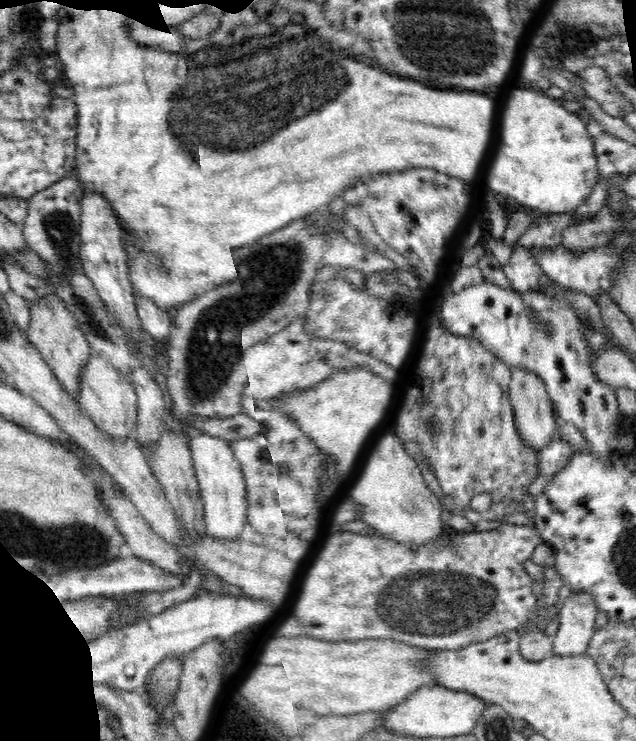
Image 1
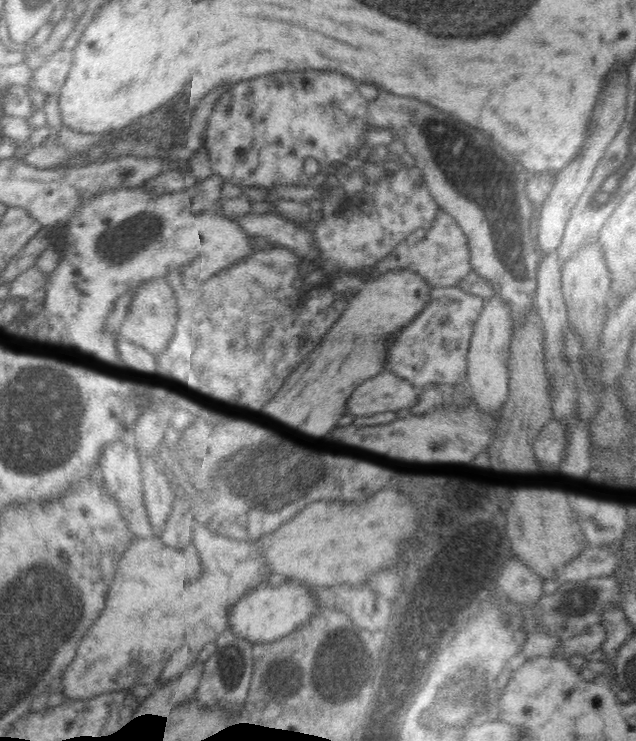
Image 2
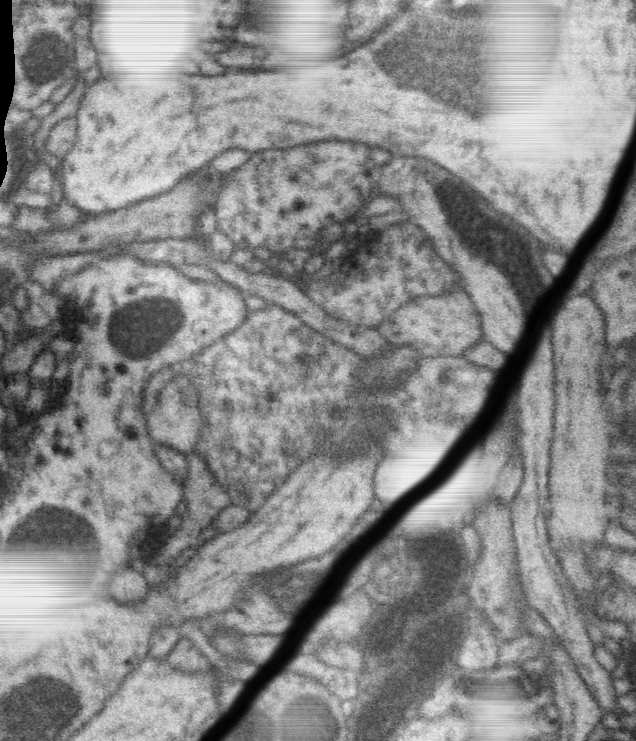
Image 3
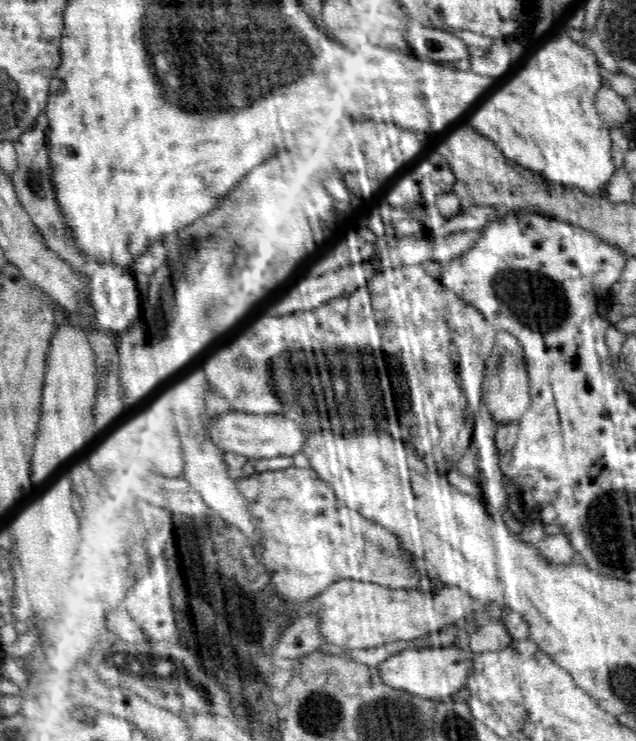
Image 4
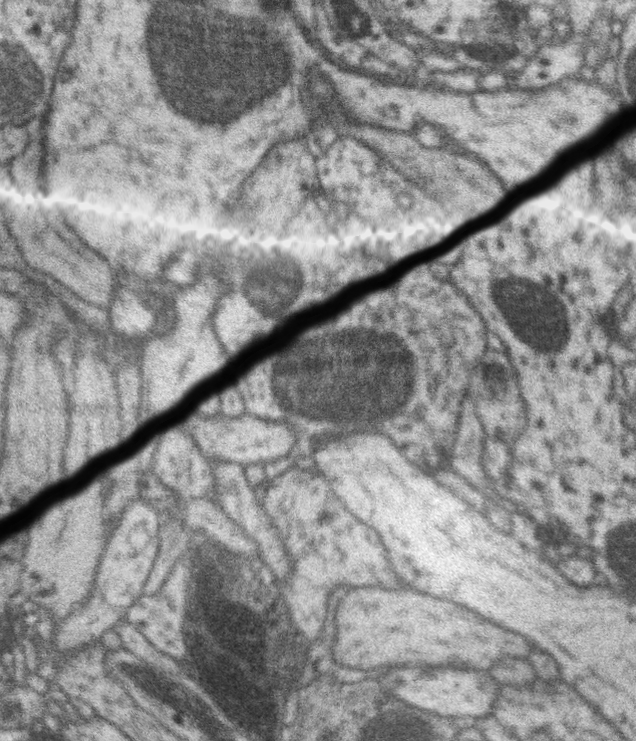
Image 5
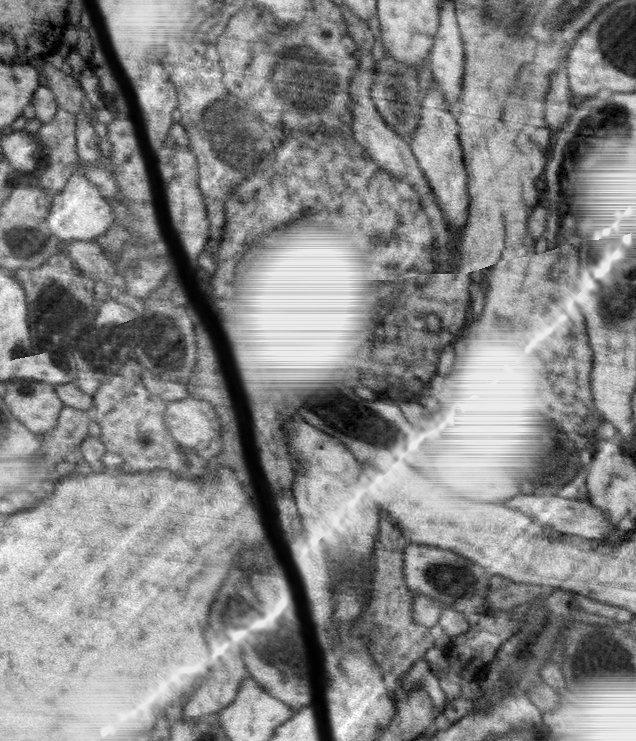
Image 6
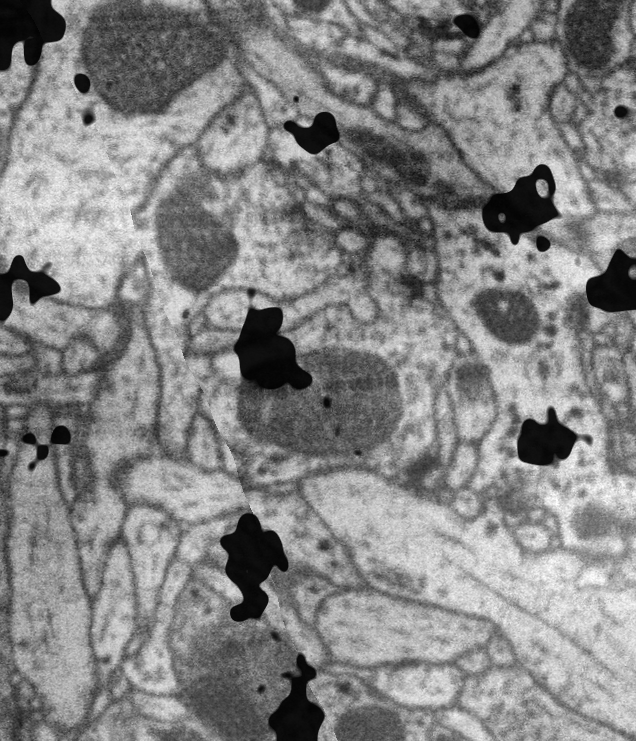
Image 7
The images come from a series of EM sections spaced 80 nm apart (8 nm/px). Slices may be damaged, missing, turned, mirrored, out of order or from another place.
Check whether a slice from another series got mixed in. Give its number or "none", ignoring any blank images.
6

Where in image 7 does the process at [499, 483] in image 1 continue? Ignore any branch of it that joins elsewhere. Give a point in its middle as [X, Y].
[333, 393]

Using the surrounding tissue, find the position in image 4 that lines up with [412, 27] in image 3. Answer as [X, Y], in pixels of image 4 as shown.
[295, 23]

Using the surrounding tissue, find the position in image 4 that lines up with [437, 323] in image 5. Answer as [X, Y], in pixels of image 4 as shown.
[444, 326]

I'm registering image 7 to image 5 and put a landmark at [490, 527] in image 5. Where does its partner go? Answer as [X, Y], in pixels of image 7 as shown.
[460, 520]

